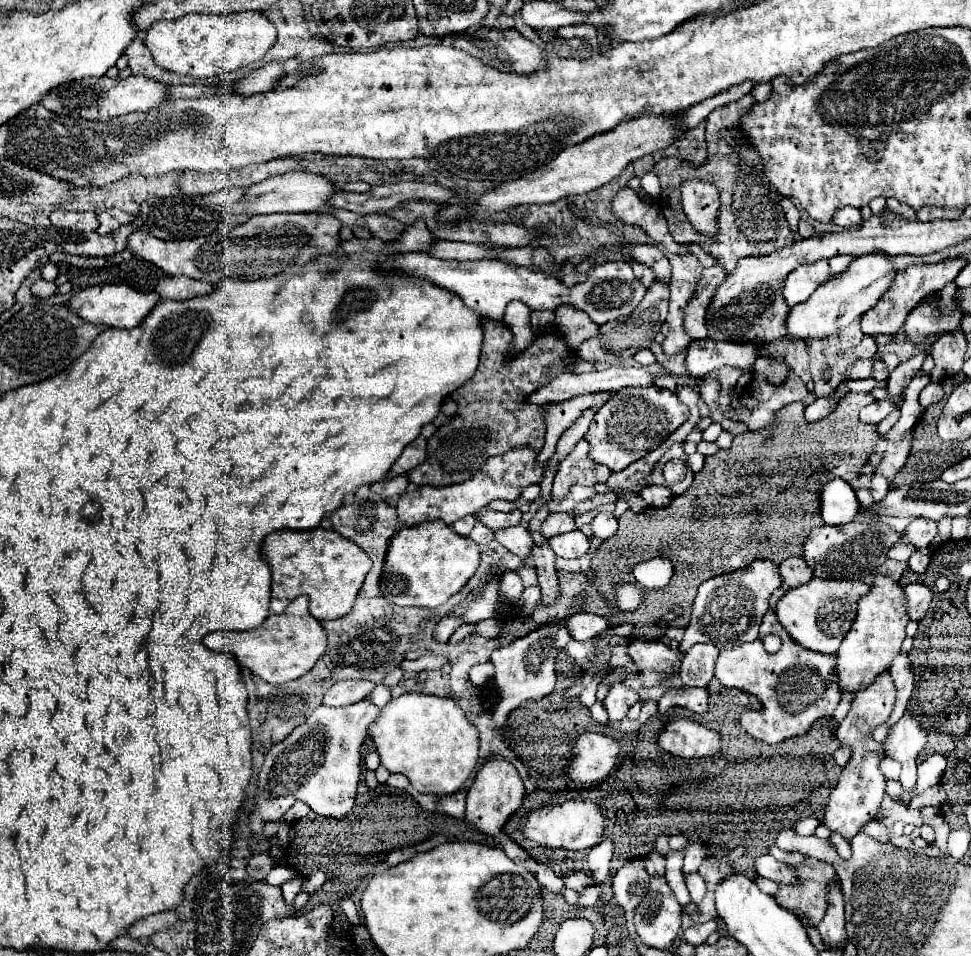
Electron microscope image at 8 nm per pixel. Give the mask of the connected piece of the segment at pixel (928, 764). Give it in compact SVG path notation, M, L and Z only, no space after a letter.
M931 754L923 760L923 764L919 766L919 780L917 780L917 790L923 792L931 786L935 786L939 782L939 778L943 776L943 770L947 768L947 760L943 754Z

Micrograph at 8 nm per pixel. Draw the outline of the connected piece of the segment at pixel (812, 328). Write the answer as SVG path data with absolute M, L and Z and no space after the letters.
M869 252L869 254L857 256L841 274L821 284L813 292L813 296L809 296L807 302L797 304L793 310L789 310L789 316L785 320L787 334L797 338L805 338L805 336L825 338L829 334L843 330L883 298L895 274L897 274L897 268L893 266L893 262L885 252Z

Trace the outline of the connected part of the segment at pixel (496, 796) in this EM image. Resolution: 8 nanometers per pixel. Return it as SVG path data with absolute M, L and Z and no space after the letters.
M493 758L491 762L487 762L487 764L479 770L479 774L477 774L477 778L475 778L475 782L473 782L473 786L471 786L469 792L467 792L467 816L465 816L465 818L467 818L467 822L471 822L479 832L491 836L491 838L495 840L495 846L499 846L515 864L521 864L521 866L525 866L529 872L533 872L533 876L537 878L537 882L539 882L541 888L547 888L547 890L553 890L553 892L563 892L563 876L555 876L555 872L553 872L553 868L551 868L549 864L539 864L539 862L535 862L517 842L509 840L507 834L503 834L505 822L521 808L523 796L525 796L525 790L523 790L523 782L521 782L517 770L515 770L507 760L503 760L503 758Z

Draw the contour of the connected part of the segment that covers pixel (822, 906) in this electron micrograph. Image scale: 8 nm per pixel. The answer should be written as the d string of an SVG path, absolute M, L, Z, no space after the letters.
M807 858L795 870L799 872L801 882L797 886L779 886L775 900L777 904L791 912L805 914L809 922L817 926L817 920L821 920L827 910L825 886L829 884L831 878L837 878L837 874L833 866L817 858Z

